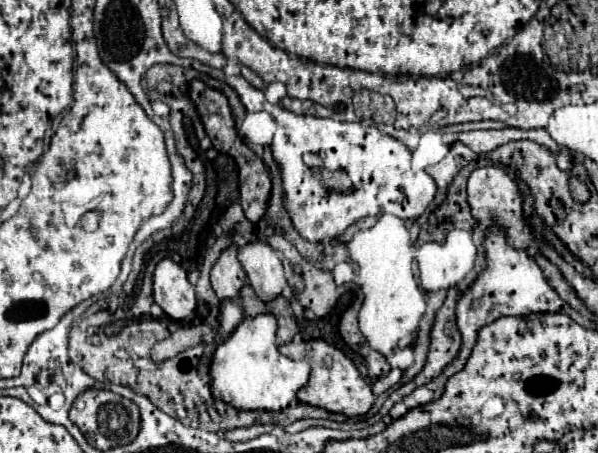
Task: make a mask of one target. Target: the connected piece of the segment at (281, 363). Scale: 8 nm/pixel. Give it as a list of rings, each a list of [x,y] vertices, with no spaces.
[[[259,314],[245,318],[235,332],[217,346],[211,362],[211,392],[215,398],[231,404],[237,410],[269,410],[279,412],[289,406],[295,394],[309,382],[309,364],[295,362],[283,356],[275,344],[277,318]]]

